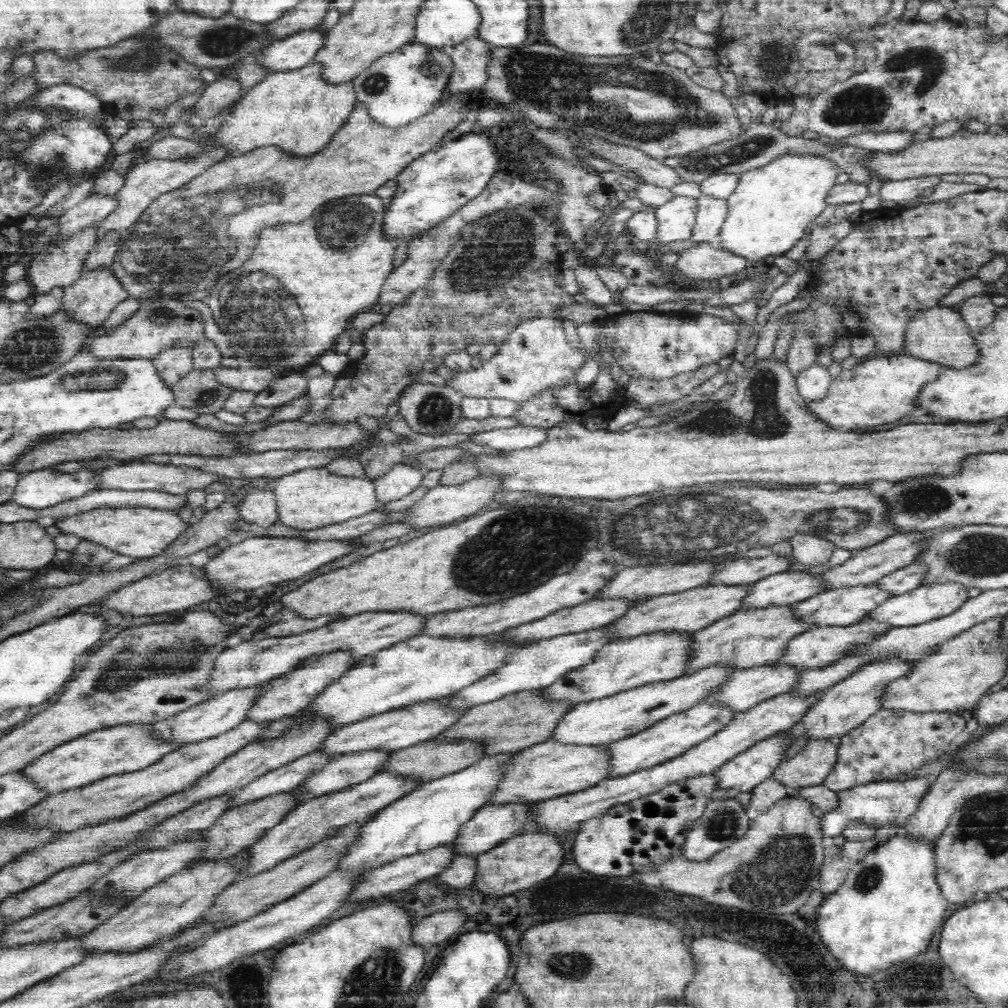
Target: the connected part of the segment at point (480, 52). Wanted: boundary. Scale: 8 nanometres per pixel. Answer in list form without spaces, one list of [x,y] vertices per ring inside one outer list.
[[[479,36],[453,46],[449,52],[454,63],[446,95],[464,94],[483,89],[487,81],[487,63],[492,46]]]

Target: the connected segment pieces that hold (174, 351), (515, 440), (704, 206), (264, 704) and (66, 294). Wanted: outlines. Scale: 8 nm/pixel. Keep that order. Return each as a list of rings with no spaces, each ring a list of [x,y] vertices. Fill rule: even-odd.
[[[180,341],[169,349],[164,349],[157,357],[153,358],[154,368],[158,369],[158,376],[171,388],[194,369],[192,361],[193,348],[188,341]]]
[[[524,427],[488,430],[472,434],[472,441],[476,444],[490,446],[496,450],[520,450],[532,446],[540,446],[547,438],[546,429]]]
[[[710,195],[699,196],[696,222],[690,236],[694,242],[693,246],[700,243],[716,243],[728,210],[727,200],[713,198]]]
[[[334,651],[312,656],[298,664],[298,668],[274,679],[270,688],[257,698],[252,710],[246,713],[245,720],[262,722],[267,719],[282,719],[305,709],[315,701],[314,697],[320,696],[328,686],[338,682],[342,678],[341,674],[352,669],[356,662],[353,652],[350,651]]]
[[[98,268],[92,272],[83,272],[81,278],[72,286],[63,287],[62,306],[66,309],[67,320],[75,324],[84,324],[95,332],[110,316],[117,304],[128,298],[128,293],[115,278],[109,268]]]

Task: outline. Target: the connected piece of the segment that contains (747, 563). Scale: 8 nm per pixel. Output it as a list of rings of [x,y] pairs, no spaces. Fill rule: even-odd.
[[[773,553],[763,558],[748,559],[740,556],[718,569],[706,584],[725,583],[726,586],[738,586],[743,583],[755,583],[767,576],[788,571],[789,566],[796,562],[793,557],[785,559]]]

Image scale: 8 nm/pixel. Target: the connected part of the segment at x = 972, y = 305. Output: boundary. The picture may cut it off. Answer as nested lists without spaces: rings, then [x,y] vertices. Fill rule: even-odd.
[[[976,295],[967,298],[959,304],[959,313],[968,325],[971,333],[976,334],[987,330],[998,307],[991,301],[990,295]]]

